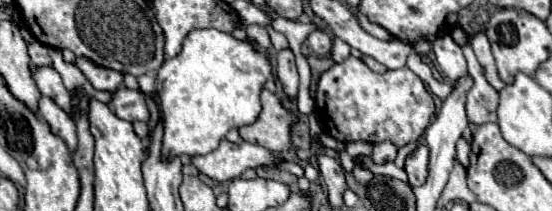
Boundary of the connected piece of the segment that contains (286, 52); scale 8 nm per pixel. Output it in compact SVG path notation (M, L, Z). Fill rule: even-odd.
M281 49L277 53L277 77L279 77L287 97L295 99L297 89L299 89L299 73L297 73L295 55L291 49Z

